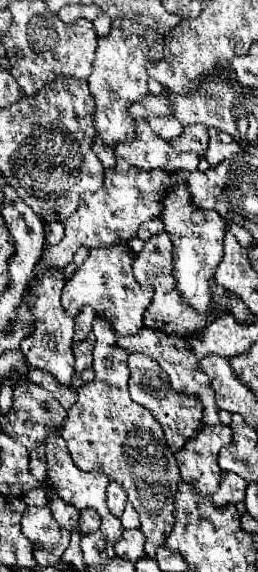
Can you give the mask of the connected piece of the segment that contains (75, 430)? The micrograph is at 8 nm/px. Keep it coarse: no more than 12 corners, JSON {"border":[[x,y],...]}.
{"border":[[95,320],[95,380],[61,424],[75,466],[127,492],[155,556],[181,480],[129,398],[127,352]]}

